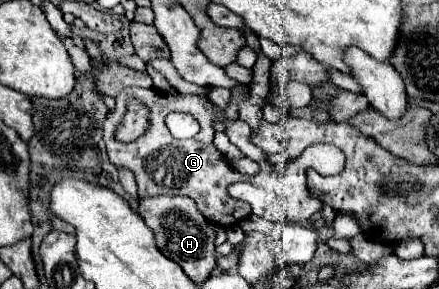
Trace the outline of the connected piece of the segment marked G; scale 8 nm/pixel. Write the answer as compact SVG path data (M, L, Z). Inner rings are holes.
M142 87L122 89L122 93L118 93L118 97L116 97L116 107L112 111L108 111L108 115L106 115L104 143L108 149L110 163L134 173L140 199L152 197L152 195L186 195L186 197L194 199L198 211L210 223L220 225L220 227L230 227L230 225L244 221L250 215L248 203L242 203L228 195L228 187L236 181L244 181L246 177L240 175L232 165L228 165L212 143L212 139L214 139L214 129L212 129L214 115L210 113L212 107L216 107L216 105L212 105L208 99L196 97L196 95L164 95L158 89L142 89ZM130 97L136 97L150 107L150 127L140 139L136 139L132 143L118 143L114 139L114 129L118 125L118 121L122 119L122 115L126 113L126 103ZM170 111L184 111L184 113L190 113L192 117L196 117L196 121L200 123L200 133L196 137L184 139L184 141L174 139L164 123L164 119Z

